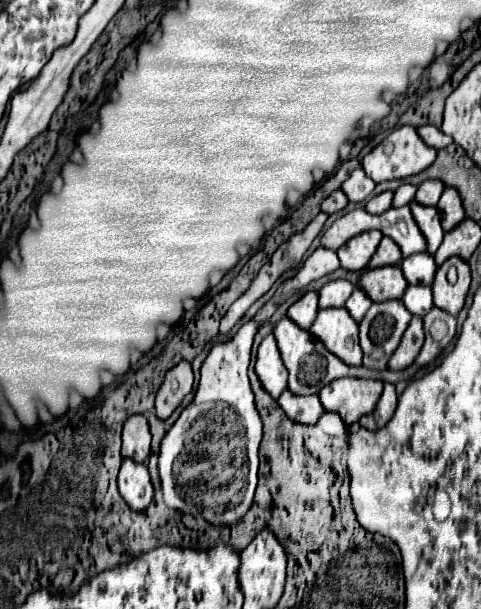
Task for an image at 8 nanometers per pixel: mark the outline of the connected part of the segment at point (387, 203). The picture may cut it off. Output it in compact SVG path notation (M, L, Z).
M384 191L384 193L376 195L374 199L370 199L370 201L366 203L366 211L372 213L372 215L384 213L386 209L392 207L392 197L394 197L394 191Z

